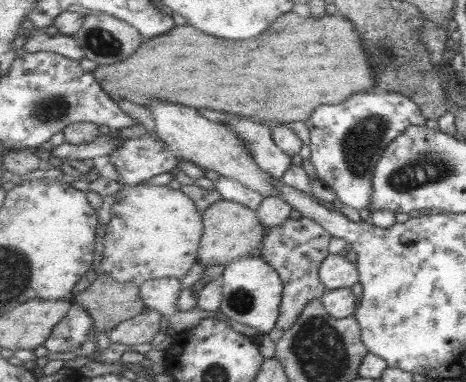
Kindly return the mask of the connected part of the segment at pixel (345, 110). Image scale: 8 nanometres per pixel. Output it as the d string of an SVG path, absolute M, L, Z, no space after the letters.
M364 91L350 95L344 103L322 105L304 123L309 131L311 163L317 176L338 192L340 202L356 210L371 210L373 179L380 155L406 127L425 125L426 120L417 103L397 92L376 95Z

